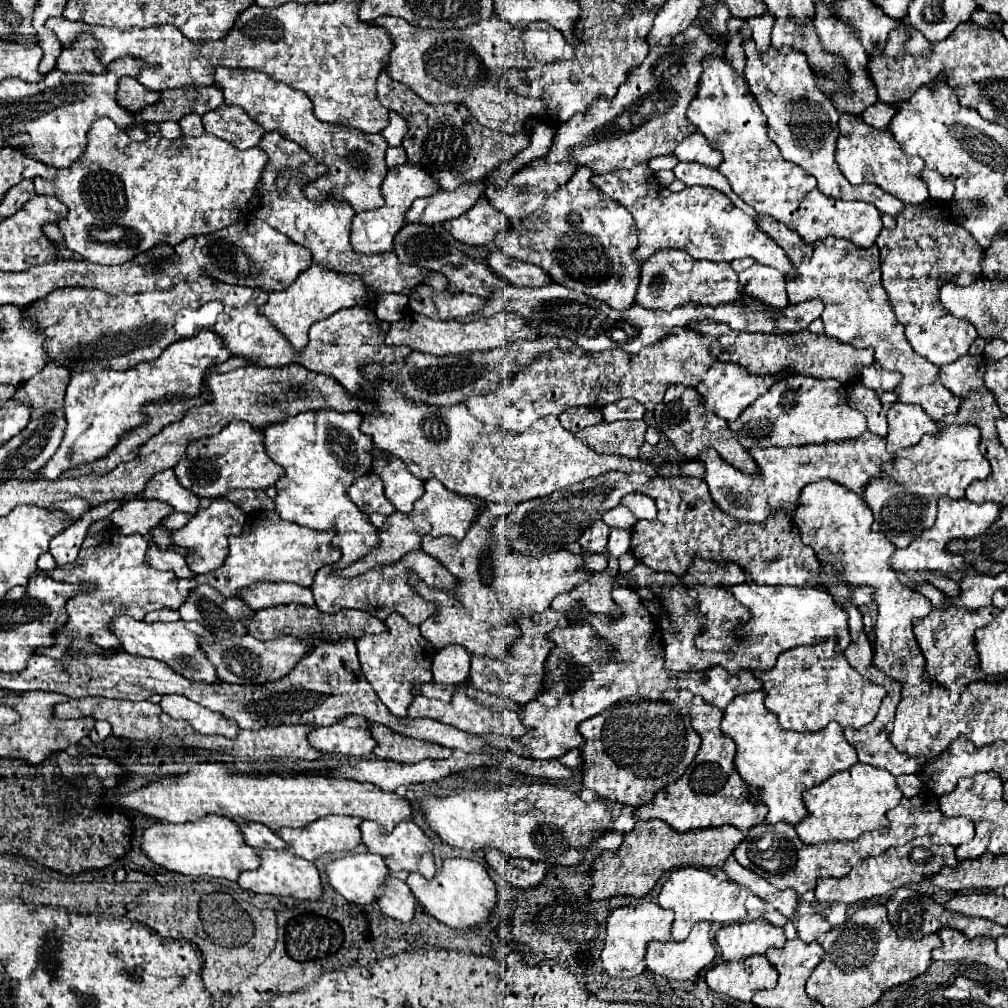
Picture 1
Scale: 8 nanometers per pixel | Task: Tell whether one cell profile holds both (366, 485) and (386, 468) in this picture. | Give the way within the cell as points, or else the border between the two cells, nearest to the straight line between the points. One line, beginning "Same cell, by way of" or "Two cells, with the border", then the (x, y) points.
Two cells, with the border (372, 471), (376, 472), (378, 477), (383, 479), (385, 496), (396, 508), (396, 511)

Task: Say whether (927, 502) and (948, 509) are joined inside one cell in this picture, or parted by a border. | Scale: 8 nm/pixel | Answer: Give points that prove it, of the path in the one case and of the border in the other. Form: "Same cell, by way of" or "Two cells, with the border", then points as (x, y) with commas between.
Two cells, with the border (896, 549), (906, 548), (913, 540), (920, 537), (925, 530), (933, 527), (938, 514), (939, 498), (949, 496), (953, 500), (960, 500), (966, 497)

